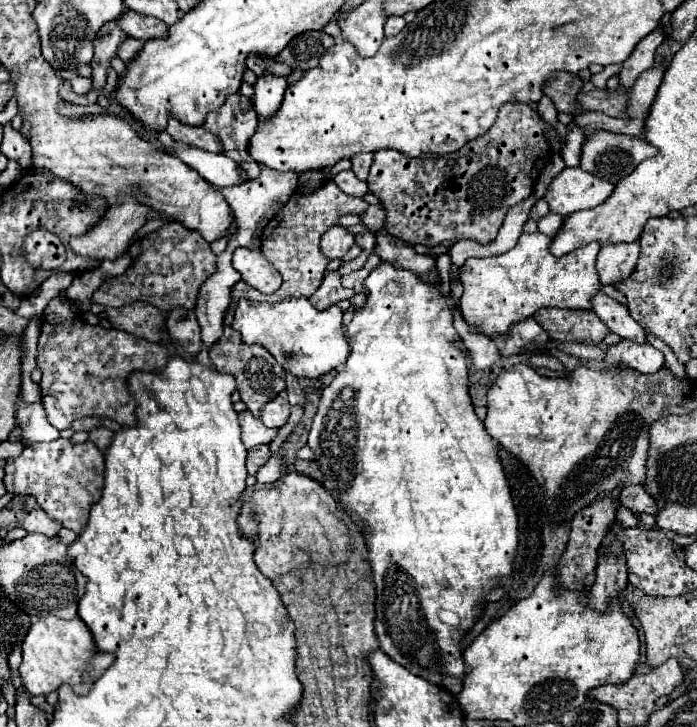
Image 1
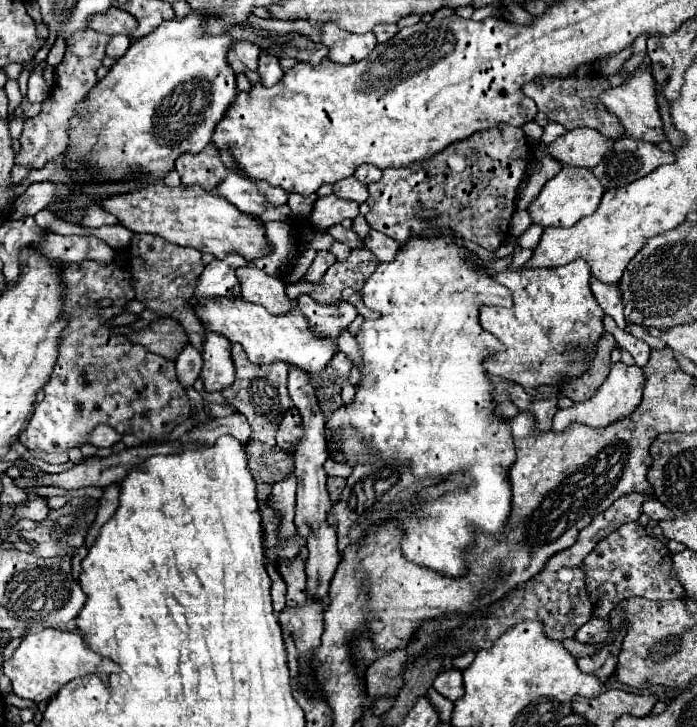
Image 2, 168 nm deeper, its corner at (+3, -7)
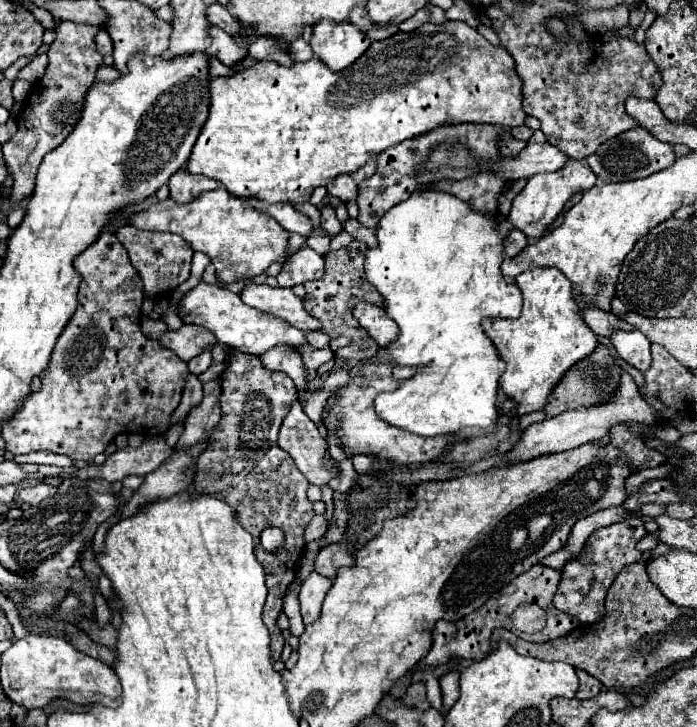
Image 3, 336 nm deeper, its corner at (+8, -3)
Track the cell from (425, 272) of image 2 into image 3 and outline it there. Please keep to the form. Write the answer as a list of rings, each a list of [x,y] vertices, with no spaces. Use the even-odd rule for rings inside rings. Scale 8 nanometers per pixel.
[[[420,191],[420,193],[412,193],[412,197],[408,197],[406,201],[402,201],[400,205],[392,207],[378,223],[378,247],[376,249],[368,249],[366,253],[366,277],[368,283],[382,295],[384,301],[384,311],[398,323],[400,327],[400,335],[396,341],[388,343],[388,347],[384,347],[382,351],[386,353],[384,361],[396,367],[414,367],[414,375],[408,379],[400,379],[396,391],[386,391],[380,393],[374,399],[374,407],[376,407],[376,415],[386,421],[388,425],[394,425],[398,429],[422,435],[422,437],[436,437],[436,435],[446,435],[446,433],[456,433],[456,431],[494,431],[498,425],[498,411],[496,411],[496,393],[498,393],[498,379],[506,367],[506,363],[502,361],[502,357],[498,355],[494,343],[490,343],[490,339],[484,335],[480,321],[484,317],[506,317],[506,319],[516,319],[522,311],[522,293],[516,285],[510,285],[504,281],[502,273],[500,273],[500,263],[504,261],[504,251],[502,251],[502,239],[496,231],[498,227],[498,217],[496,219],[488,219],[488,215],[480,215],[476,211],[472,211],[464,201],[448,195],[448,193],[440,193],[440,191]]]

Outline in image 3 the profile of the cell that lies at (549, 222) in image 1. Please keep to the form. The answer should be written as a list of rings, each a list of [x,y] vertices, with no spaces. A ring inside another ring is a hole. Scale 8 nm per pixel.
[[[512,229],[508,233],[508,237],[504,239],[504,253],[508,257],[516,257],[526,247],[526,243],[528,243],[526,241],[526,235],[522,231],[518,231],[518,229]]]

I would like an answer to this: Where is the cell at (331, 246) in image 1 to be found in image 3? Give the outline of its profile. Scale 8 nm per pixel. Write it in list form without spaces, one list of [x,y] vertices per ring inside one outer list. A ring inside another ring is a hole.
[[[302,247],[284,263],[276,281],[280,287],[294,287],[298,283],[318,279],[320,275],[324,275],[324,257],[310,247]],[[286,275],[290,275],[290,281],[294,283],[286,283]]]

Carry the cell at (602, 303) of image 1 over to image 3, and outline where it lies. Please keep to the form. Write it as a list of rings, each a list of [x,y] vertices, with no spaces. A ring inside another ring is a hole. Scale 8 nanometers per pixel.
[[[614,331],[610,341],[628,365],[646,371],[650,365],[650,341],[640,331]]]

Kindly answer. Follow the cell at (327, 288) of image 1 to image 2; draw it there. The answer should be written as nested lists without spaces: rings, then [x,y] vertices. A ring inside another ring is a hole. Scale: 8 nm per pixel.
[[[301,295],[297,301],[297,307],[301,315],[307,319],[309,329],[319,339],[325,339],[325,337],[337,339],[357,317],[357,309],[347,301],[339,303],[337,307],[325,307],[315,303],[315,299],[311,299],[309,295]]]

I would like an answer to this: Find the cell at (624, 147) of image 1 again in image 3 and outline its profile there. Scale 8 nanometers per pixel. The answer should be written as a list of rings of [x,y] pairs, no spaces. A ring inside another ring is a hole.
[[[634,127],[618,137],[608,139],[602,147],[598,147],[598,151],[594,155],[590,155],[588,159],[590,169],[604,181],[632,181],[632,179],[640,179],[640,177],[648,177],[656,171],[662,171],[666,167],[670,167],[674,163],[674,151],[670,143],[662,143],[658,141],[654,135],[650,135],[648,131],[644,131],[642,127]]]

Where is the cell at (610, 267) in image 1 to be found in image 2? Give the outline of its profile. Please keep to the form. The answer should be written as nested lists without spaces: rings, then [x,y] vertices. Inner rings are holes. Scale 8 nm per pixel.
[[[595,279],[591,283],[591,289],[593,289],[593,295],[595,295],[599,307],[603,309],[603,313],[613,317],[619,329],[627,329],[627,323],[625,323],[625,317],[623,317],[623,303],[621,303],[621,297],[619,297],[619,285],[615,283],[613,287],[605,287],[603,283],[599,283]]]

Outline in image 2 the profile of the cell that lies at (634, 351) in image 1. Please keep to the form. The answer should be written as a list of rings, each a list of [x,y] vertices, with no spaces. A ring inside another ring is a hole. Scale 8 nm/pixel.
[[[623,361],[615,363],[611,367],[611,371],[609,371],[609,377],[605,379],[605,383],[599,387],[599,391],[589,401],[577,403],[577,405],[573,405],[569,409],[561,409],[561,411],[555,413],[551,429],[555,433],[559,433],[559,431],[565,431],[573,423],[583,423],[583,425],[593,427],[593,429],[609,427],[611,423],[621,421],[621,419],[629,417],[635,411],[635,407],[641,403],[643,383],[645,383],[645,375],[643,375],[643,371],[637,365],[625,365]]]

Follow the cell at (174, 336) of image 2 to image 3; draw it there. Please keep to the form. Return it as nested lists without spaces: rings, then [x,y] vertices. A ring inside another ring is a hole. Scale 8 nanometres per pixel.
[[[182,325],[178,331],[164,331],[158,337],[158,343],[166,349],[170,349],[172,353],[176,353],[180,359],[190,361],[192,357],[196,357],[200,351],[204,351],[208,345],[216,345],[214,335],[204,329],[204,327],[196,327],[196,325]]]

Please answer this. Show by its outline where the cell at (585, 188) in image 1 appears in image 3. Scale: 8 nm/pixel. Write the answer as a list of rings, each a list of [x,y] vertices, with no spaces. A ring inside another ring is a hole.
[[[570,161],[566,167],[562,167],[560,171],[552,171],[552,173],[540,173],[534,175],[532,179],[528,179],[526,187],[518,193],[518,197],[512,203],[512,211],[508,215],[510,223],[520,229],[522,233],[526,233],[528,237],[542,237],[546,233],[546,227],[562,213],[564,205],[576,195],[576,193],[584,193],[588,191],[592,185],[596,183],[596,175],[592,173],[592,169],[588,167],[586,161]]]

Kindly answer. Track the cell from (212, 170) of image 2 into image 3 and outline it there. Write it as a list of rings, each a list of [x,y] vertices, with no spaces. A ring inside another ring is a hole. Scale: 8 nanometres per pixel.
[[[180,169],[178,173],[172,175],[168,187],[170,187],[170,197],[172,197],[176,203],[188,203],[188,201],[192,201],[198,193],[216,189],[216,187],[218,187],[218,181],[206,179],[204,175],[192,175],[190,171]]]

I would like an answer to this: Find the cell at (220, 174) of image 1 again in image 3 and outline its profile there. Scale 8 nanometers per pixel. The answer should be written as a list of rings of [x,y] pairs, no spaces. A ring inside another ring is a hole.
[[[246,197],[244,203],[248,203],[256,211],[268,213],[290,233],[300,233],[304,237],[312,233],[312,221],[306,219],[302,213],[298,213],[290,203],[262,203],[262,199],[258,197]]]

